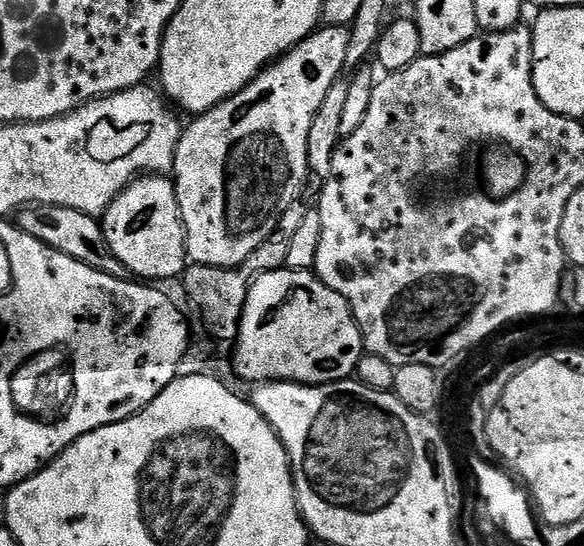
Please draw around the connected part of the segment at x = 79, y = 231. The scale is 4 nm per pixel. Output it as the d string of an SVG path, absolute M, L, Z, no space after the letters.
M36 204L21 209L17 213L16 223L32 238L44 242L52 250L60 254L68 254L68 258L76 258L76 262L84 262L84 266L92 266L92 270L100 270L112 278L127 279L126 267L112 254L108 242L104 238L101 223L95 217L84 214L80 210L72 210L68 206L52 206L51 204Z

